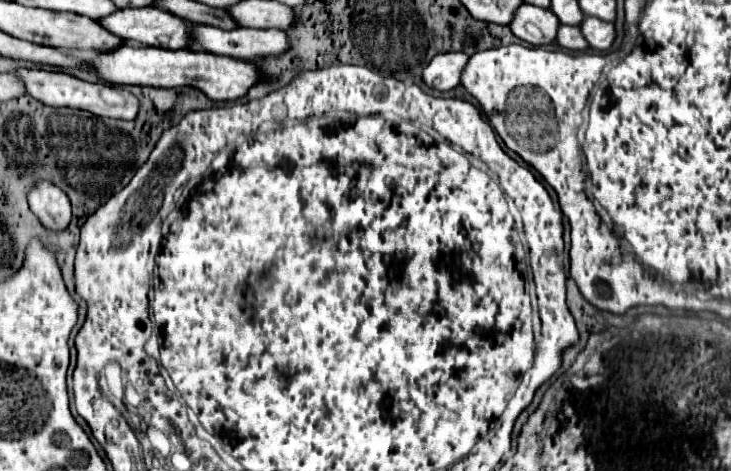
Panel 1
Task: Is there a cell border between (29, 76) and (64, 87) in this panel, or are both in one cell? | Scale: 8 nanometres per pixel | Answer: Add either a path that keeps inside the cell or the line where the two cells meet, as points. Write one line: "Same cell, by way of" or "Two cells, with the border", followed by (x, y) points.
Same cell, by way of (47, 78)

